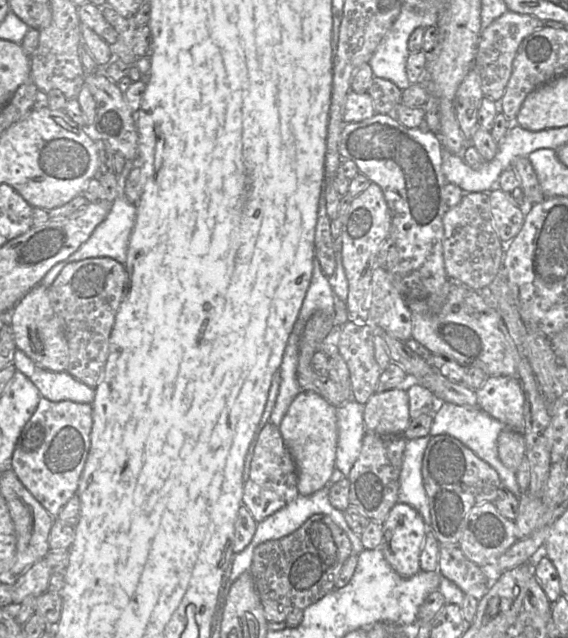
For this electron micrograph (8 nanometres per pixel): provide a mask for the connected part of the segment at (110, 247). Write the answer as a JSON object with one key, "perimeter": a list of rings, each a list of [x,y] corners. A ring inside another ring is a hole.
{"perimeter":[[[133,160],[125,161],[122,171],[120,172],[120,174],[117,174],[118,175],[118,180],[117,180],[118,196],[114,200],[107,217],[95,229],[95,231],[92,233],[90,238],[76,252],[70,255],[66,260],[56,264],[45,275],[45,277],[41,281],[41,284],[43,286],[50,287],[54,283],[56,278],[59,276],[61,271],[64,269],[64,267],[76,261],[81,261],[88,258],[109,257],[125,265],[126,260],[127,260],[130,236],[135,225],[136,214],[137,214],[136,204],[130,202],[125,196],[125,184],[126,184],[126,180],[130,171],[134,167],[135,167],[135,164]]]}

